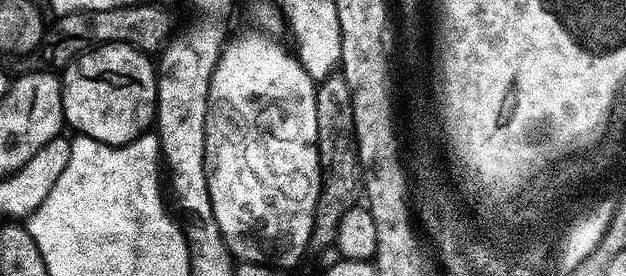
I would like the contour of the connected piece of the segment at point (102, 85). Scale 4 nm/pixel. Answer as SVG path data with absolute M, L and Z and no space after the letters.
M106 42L79 55L61 74L64 123L110 146L123 146L138 138L154 123L155 103L159 101L157 66L147 58L128 42Z

